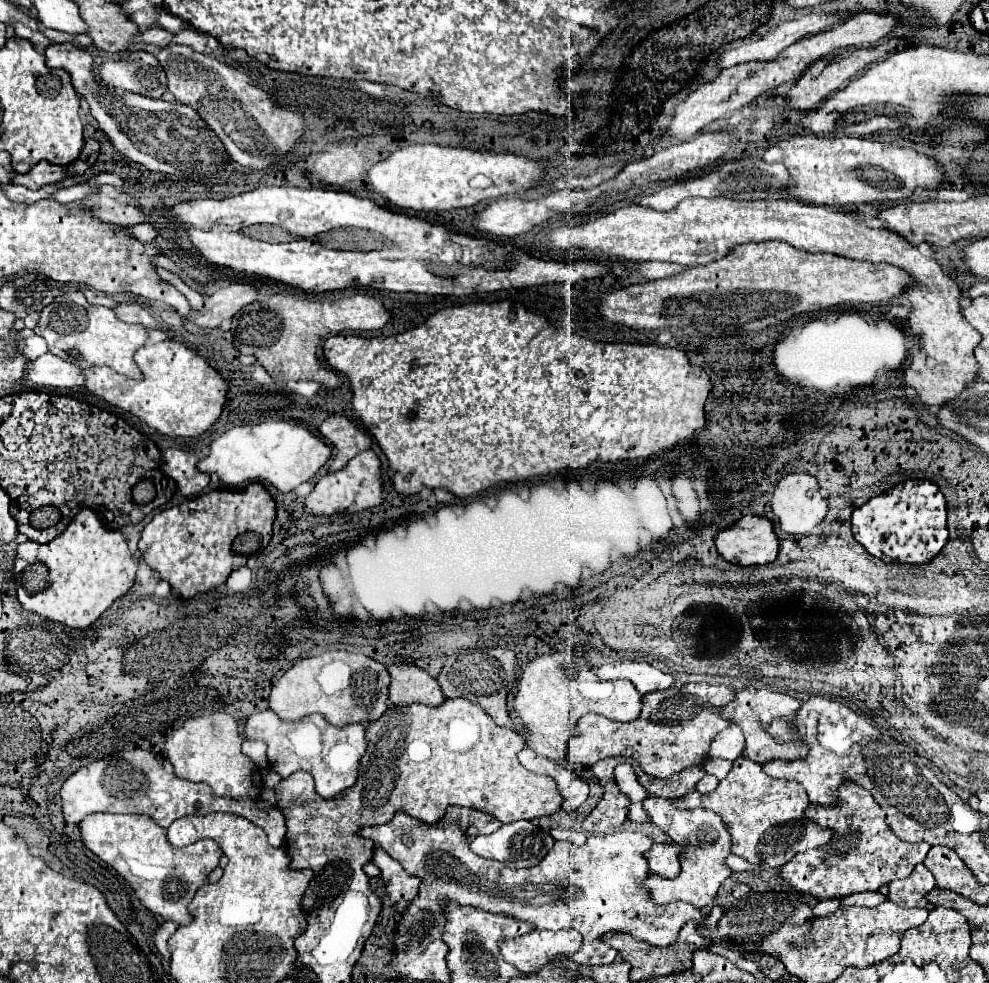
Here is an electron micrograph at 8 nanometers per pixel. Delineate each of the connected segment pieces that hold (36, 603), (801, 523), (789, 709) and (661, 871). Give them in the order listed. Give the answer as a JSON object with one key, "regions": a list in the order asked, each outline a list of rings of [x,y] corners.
{"regions":[[[[81,509],[77,513],[77,517],[69,523],[69,527],[61,535],[57,535],[53,541],[45,543],[45,545],[35,543],[35,541],[25,541],[19,547],[37,547],[37,563],[45,565],[47,575],[49,575],[49,585],[37,593],[19,589],[19,603],[27,611],[39,613],[47,619],[53,619],[53,621],[63,623],[73,629],[89,627],[115,599],[119,599],[121,595],[125,595],[131,589],[135,575],[137,575],[137,561],[127,547],[125,535],[119,529],[117,531],[105,529],[93,509]]],[[[805,473],[805,475],[789,475],[783,481],[779,481],[779,485],[773,491],[771,509],[779,517],[781,529],[785,533],[803,535],[803,533],[809,533],[813,527],[817,527],[825,519],[829,507],[827,507],[827,501],[819,493],[817,479]]],[[[743,687],[743,689],[737,689],[735,691],[735,699],[731,703],[727,703],[723,707],[723,717],[737,723],[745,735],[745,741],[747,741],[747,747],[743,751],[743,757],[751,759],[751,761],[759,761],[759,763],[767,763],[767,761],[773,761],[773,759],[799,759],[807,753],[807,747],[801,743],[785,743],[785,745],[779,745],[767,731],[763,725],[771,723],[775,717],[781,717],[781,719],[795,719],[795,711],[799,709],[801,701],[797,701],[795,697],[791,695],[785,695],[785,693],[777,693],[777,691],[767,691],[767,689],[753,689],[753,687]]],[[[653,843],[653,847],[645,853],[645,859],[647,859],[651,873],[667,877],[667,879],[675,879],[681,871],[679,869],[679,853],[681,853],[679,845]]]]}

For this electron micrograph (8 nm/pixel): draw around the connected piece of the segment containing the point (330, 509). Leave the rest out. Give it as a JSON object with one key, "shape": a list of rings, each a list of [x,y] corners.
{"shape":[[[373,451],[359,453],[353,461],[349,461],[341,471],[329,473],[321,477],[313,489],[313,493],[305,499],[305,509],[315,515],[335,515],[335,513],[355,513],[363,509],[371,509],[383,503],[383,477],[381,477],[381,461]]]}

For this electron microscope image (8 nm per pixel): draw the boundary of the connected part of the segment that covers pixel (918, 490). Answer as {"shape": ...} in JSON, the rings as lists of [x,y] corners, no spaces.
{"shape":[[[927,479],[897,483],[853,511],[853,535],[875,557],[899,563],[929,563],[947,543],[947,507],[939,487]]]}

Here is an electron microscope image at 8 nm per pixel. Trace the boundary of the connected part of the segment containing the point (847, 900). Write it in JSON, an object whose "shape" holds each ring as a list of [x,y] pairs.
{"shape":[[[879,891],[855,893],[851,897],[843,897],[841,899],[841,905],[843,907],[849,907],[849,905],[857,905],[864,907],[876,907],[880,903],[883,903],[887,897],[881,895]]]}

